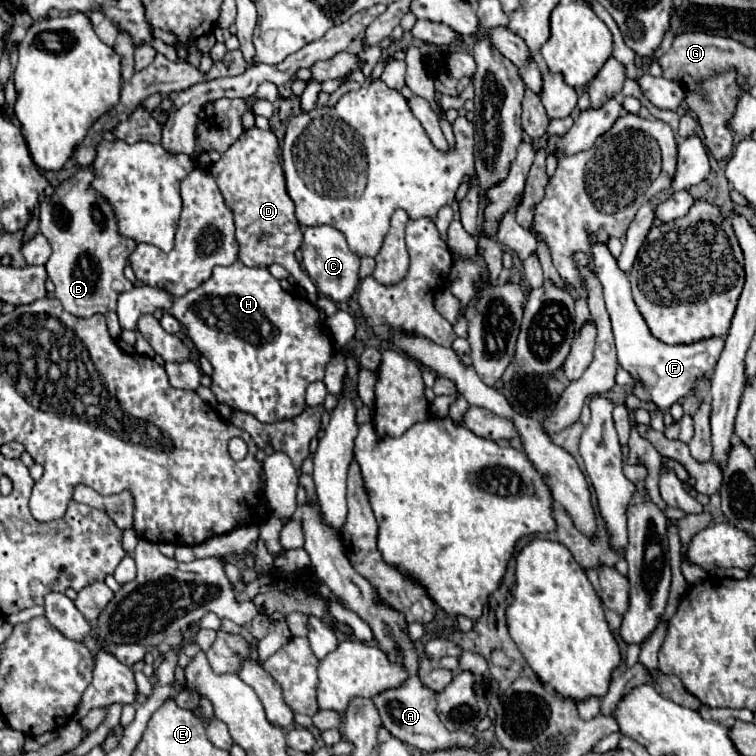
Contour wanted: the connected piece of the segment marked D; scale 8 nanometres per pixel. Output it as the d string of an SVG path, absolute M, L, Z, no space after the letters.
M258 127L246 129L222 157L210 167L212 177L224 197L226 207L234 215L236 241L238 241L238 261L246 267L270 267L278 263L286 267L294 281L308 291L308 301L314 303L318 297L316 285L300 269L294 253L302 245L300 223L294 215L294 201L286 191L286 181L282 165L278 159L278 139L272 131L262 131Z

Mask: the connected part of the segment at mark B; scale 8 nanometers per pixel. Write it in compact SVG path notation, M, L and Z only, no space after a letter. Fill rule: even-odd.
M80 169L70 179L70 183L64 183L58 187L58 195L46 197L40 203L40 233L48 239L48 243L52 247L52 257L46 263L48 277L56 285L56 299L62 303L62 307L68 313L82 317L82 319L88 319L96 313L106 315L108 311L116 311L118 293L112 289L112 283L116 279L120 279L120 283L124 283L126 291L132 289L132 283L128 279L124 279L124 267L126 267L126 259L132 255L132 251L138 245L134 239L126 239L118 233L118 221L116 221L112 205L104 199L104 207L102 207L102 195L96 189L92 189L94 177L96 175L90 169ZM118 245L120 245L120 255L110 255L112 249Z

